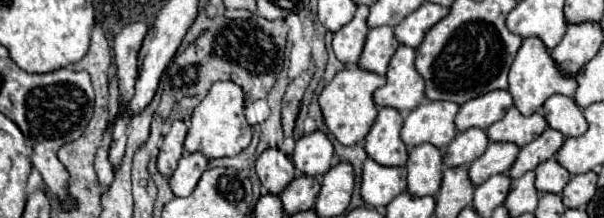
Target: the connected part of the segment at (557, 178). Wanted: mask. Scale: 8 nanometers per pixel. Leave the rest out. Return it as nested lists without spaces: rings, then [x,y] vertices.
[[[547,159],[543,165],[537,165],[535,169],[537,173],[537,181],[535,187],[539,191],[549,191],[549,193],[561,193],[565,189],[565,185],[569,183],[569,173],[567,169],[563,169],[563,165],[559,165],[559,161],[555,159]]]

